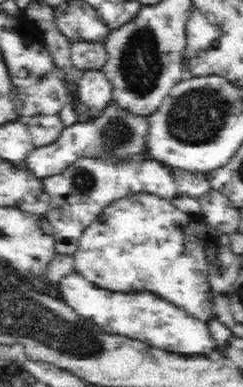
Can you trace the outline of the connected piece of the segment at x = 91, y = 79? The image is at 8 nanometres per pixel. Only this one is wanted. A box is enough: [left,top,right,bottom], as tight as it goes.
[78,69,112,110]

